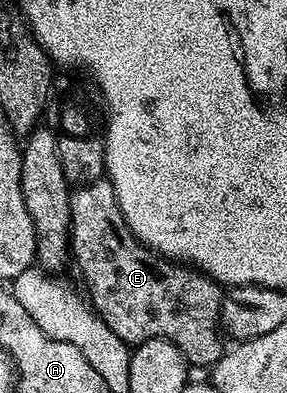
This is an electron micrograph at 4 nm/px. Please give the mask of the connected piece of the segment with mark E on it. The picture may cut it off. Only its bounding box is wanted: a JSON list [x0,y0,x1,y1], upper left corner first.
[70,178,224,369]

